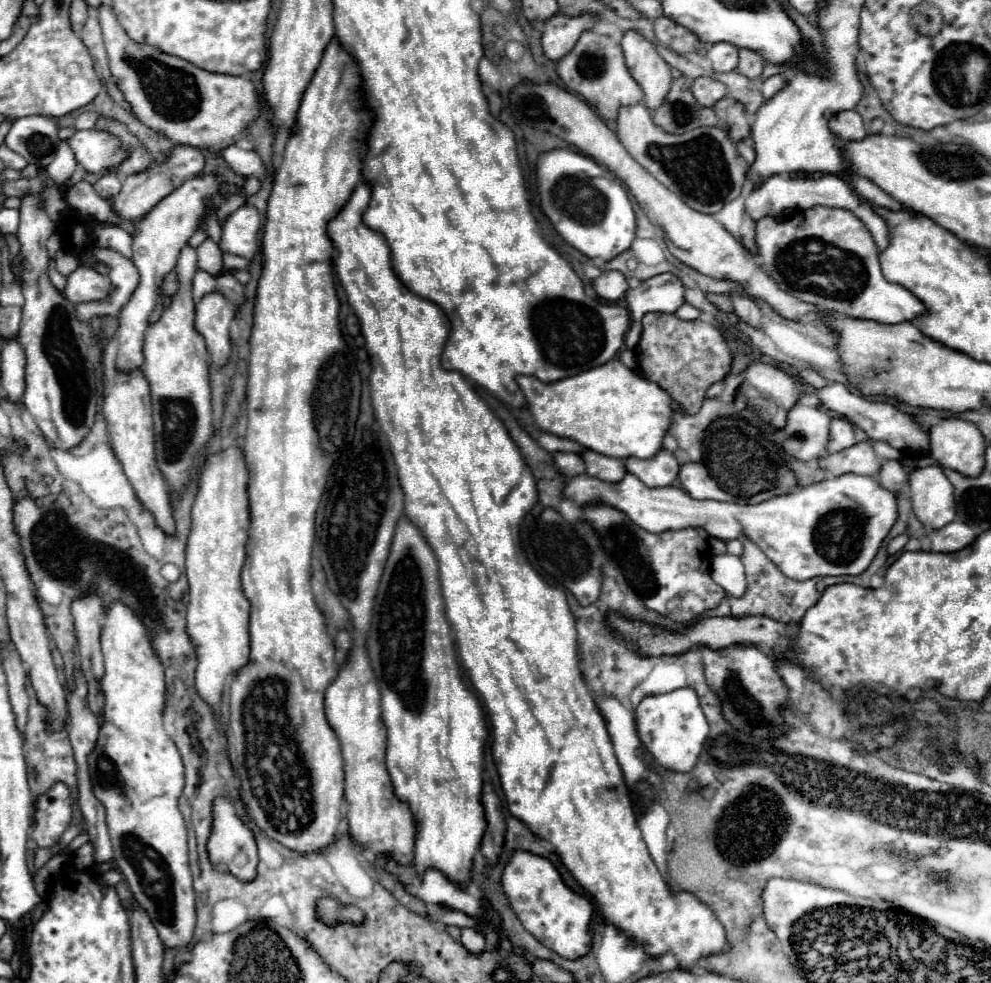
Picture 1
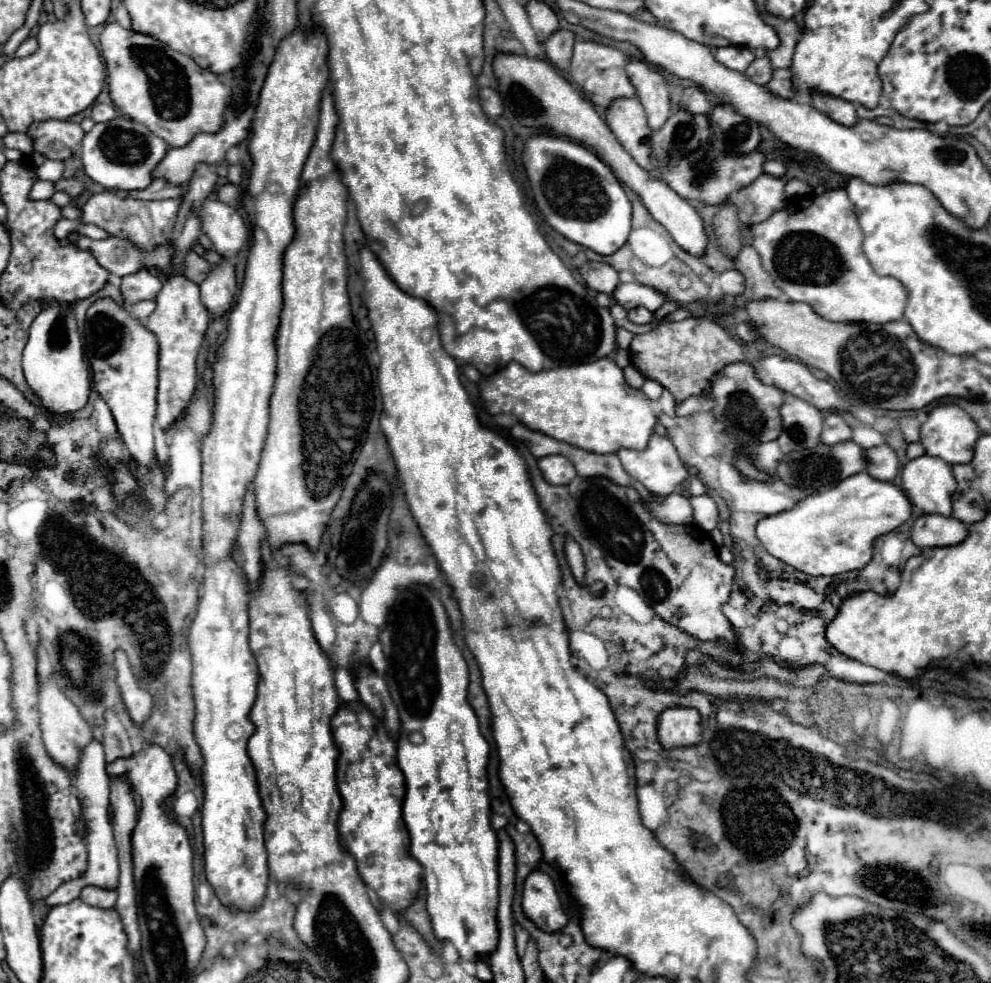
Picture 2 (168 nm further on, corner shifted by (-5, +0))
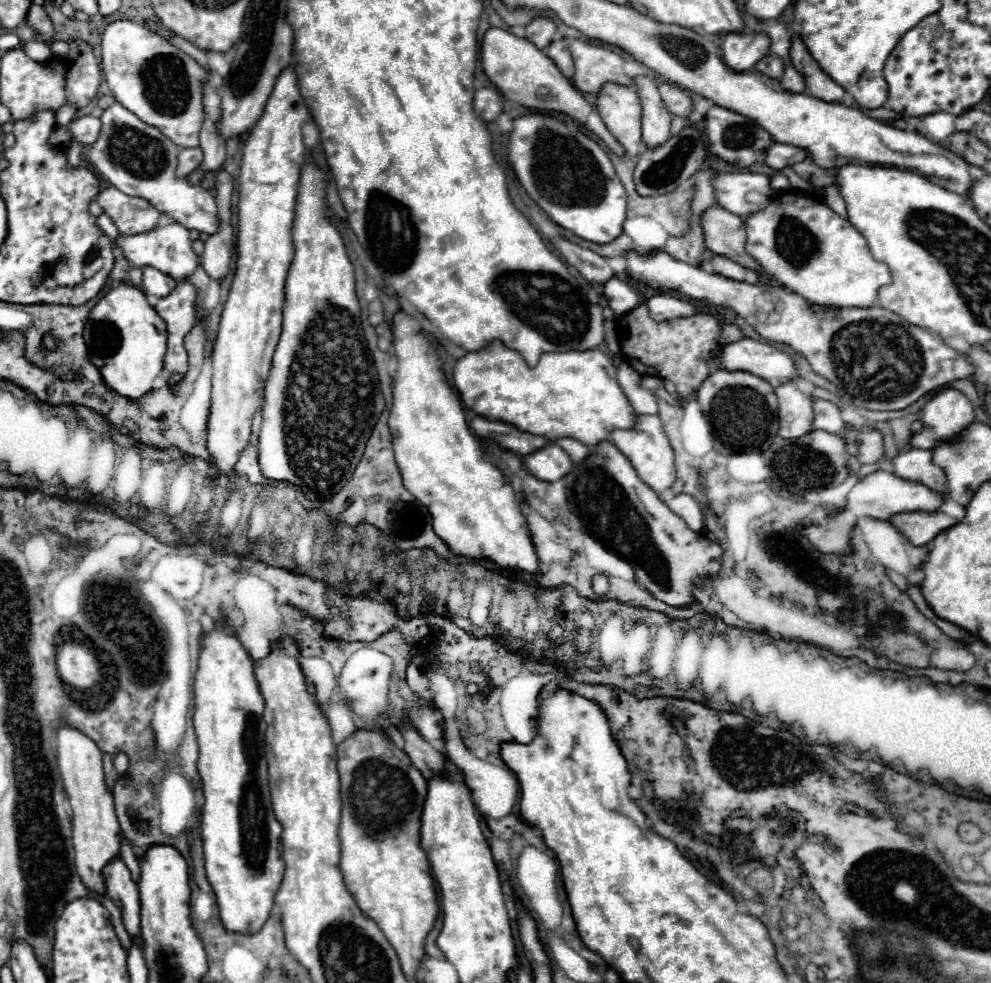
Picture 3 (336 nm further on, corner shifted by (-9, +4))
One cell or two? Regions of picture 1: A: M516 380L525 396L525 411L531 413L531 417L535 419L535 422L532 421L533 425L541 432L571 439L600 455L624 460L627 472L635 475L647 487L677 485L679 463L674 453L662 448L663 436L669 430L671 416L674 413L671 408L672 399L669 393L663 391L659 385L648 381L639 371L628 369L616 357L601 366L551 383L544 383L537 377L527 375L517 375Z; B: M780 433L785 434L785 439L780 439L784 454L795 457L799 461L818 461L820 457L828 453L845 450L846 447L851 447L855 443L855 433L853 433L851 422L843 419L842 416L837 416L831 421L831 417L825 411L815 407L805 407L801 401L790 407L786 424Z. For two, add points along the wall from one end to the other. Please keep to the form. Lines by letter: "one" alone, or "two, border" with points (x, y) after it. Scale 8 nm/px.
A: two, border (661, 448), (648, 458), (628, 456), (624, 460)
B: two, border (831, 421), (828, 439), (825, 444), (828, 452)

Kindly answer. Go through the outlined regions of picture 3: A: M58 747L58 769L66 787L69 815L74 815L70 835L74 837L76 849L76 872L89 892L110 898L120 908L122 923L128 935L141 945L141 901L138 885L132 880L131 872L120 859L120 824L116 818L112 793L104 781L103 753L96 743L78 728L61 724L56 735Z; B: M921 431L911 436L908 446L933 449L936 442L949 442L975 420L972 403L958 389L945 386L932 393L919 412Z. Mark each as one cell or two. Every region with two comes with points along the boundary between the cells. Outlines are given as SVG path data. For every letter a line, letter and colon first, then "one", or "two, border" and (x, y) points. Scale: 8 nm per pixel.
A: two, border (118, 857), (116, 856), (102, 869), (102, 881), (105, 885), (106, 895)
B: one

